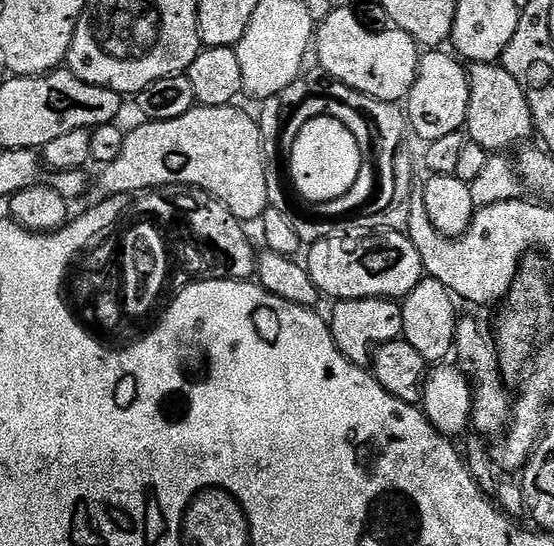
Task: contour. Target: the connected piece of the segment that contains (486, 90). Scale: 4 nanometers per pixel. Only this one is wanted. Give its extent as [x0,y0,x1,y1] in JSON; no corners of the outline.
[464,63,535,153]

